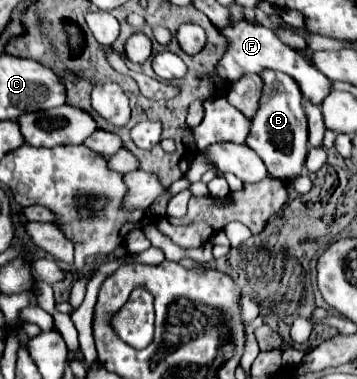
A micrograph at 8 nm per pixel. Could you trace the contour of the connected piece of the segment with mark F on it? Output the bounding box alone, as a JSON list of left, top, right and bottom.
[215,19,330,105]

